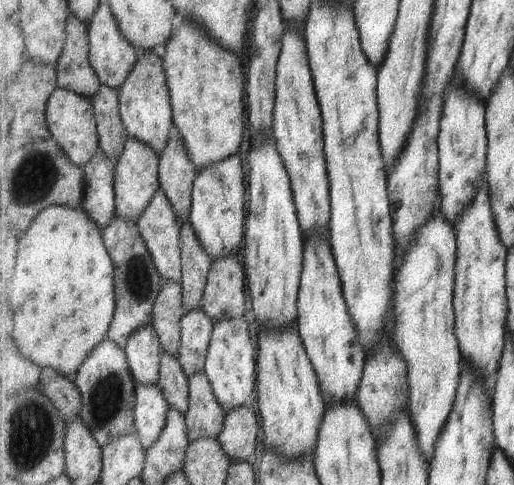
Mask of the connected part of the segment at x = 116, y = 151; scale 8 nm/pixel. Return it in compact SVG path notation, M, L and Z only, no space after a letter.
M102 85L92 98L100 148L116 164L128 142L128 129L120 113L120 93L117 89Z

